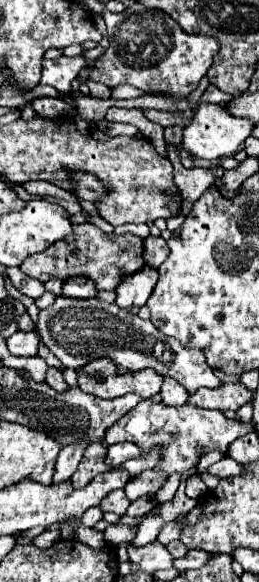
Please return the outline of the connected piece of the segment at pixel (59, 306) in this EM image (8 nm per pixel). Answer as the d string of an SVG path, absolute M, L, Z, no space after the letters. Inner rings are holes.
M59 296L53 306L41 310L37 330L45 346L57 356L65 368L81 368L91 358L107 356L117 364L119 372L153 368L161 376L171 376L193 394L197 388L217 388L221 380L215 376L213 368L207 366L199 348L183 348L175 338L163 336L149 320L141 320L137 314L119 308L117 304L107 304L97 298L77 300Z

